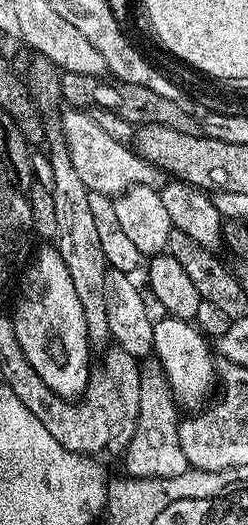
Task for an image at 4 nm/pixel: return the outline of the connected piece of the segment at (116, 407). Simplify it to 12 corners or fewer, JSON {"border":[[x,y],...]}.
{"border":[[117,345],[65,406],[47,387],[20,401],[64,449],[125,452],[144,390],[139,360]]}

